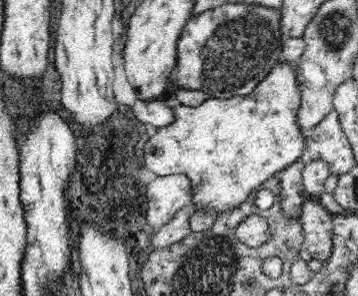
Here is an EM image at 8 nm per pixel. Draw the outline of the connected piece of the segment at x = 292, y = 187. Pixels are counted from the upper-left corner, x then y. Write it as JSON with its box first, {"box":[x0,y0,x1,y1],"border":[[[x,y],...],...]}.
{"box":[276,161,307,217],"border":[[[295,161],[277,175],[279,184],[276,195],[279,198],[283,215],[288,217],[297,216],[304,201],[307,200],[302,187],[303,168],[305,168],[305,162]]]}

